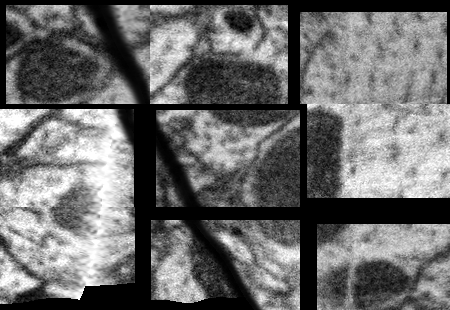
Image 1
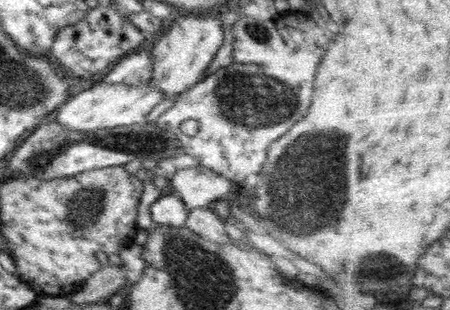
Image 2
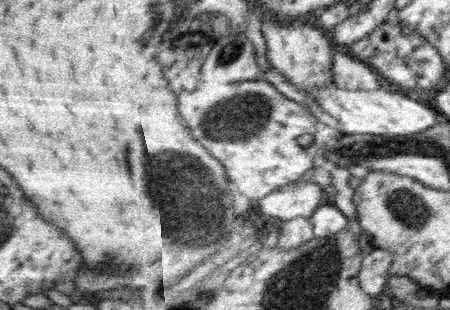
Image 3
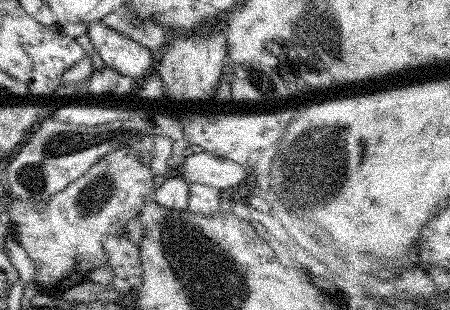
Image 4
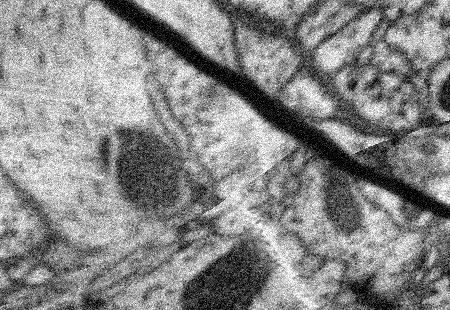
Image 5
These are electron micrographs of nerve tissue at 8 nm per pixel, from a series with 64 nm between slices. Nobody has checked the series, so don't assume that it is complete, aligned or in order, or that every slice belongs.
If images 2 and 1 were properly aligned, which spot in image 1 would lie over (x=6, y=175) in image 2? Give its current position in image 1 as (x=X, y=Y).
(x=2, y=171)

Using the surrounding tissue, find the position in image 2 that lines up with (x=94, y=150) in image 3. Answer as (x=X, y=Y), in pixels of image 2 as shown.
(x=395, y=154)

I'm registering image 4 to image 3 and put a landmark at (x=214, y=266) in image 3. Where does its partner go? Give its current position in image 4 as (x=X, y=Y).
(x=289, y=240)

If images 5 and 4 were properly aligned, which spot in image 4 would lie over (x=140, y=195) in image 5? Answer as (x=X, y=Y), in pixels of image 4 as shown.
(x=325, y=183)

